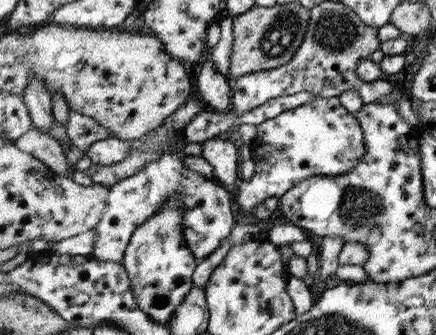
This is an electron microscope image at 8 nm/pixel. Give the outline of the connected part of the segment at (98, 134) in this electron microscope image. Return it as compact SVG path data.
M71 109L69 126L67 126L69 136L73 143L77 145L85 154L91 151L91 146L97 141L117 138L111 129L103 127L94 117L89 117L84 113L77 113Z

